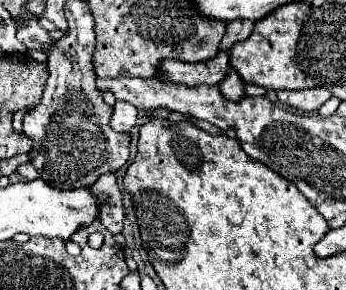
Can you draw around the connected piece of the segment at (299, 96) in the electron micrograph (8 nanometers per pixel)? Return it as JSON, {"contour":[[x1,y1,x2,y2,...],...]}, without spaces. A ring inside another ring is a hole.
{"contour":[[310,88,310,90,282,90,278,92,278,100,292,108,304,112,318,112,318,108,330,98,330,90,326,88]]}

